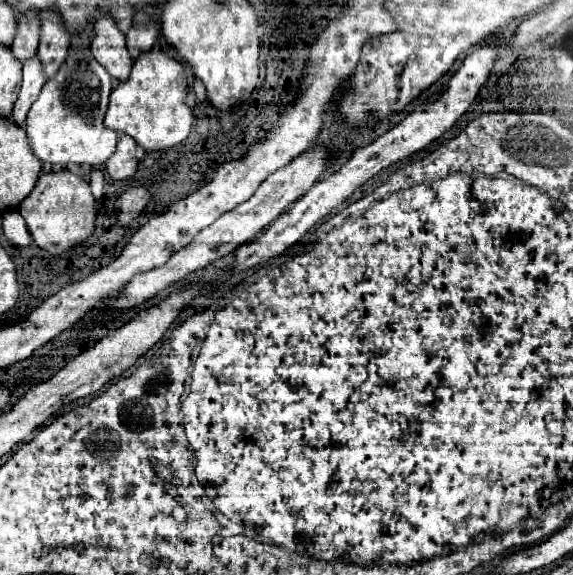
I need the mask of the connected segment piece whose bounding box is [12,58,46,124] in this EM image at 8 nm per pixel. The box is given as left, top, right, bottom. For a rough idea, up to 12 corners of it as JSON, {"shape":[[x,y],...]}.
{"shape":[[40,58],[24,62],[24,80],[12,110],[22,124],[46,82]]}

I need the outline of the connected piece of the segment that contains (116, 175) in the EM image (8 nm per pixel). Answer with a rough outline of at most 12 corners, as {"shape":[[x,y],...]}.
{"shape":[[120,136],[116,152],[106,162],[114,180],[136,172],[136,142]]}

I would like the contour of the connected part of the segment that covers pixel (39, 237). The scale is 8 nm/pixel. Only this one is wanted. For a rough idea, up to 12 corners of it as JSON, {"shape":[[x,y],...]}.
{"shape":[[42,172],[18,212],[54,256],[82,244],[96,218],[90,184]]}

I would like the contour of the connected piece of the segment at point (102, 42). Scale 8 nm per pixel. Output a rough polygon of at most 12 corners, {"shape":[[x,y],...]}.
{"shape":[[104,12],[90,52],[112,78],[126,80],[134,60],[126,36]]}

